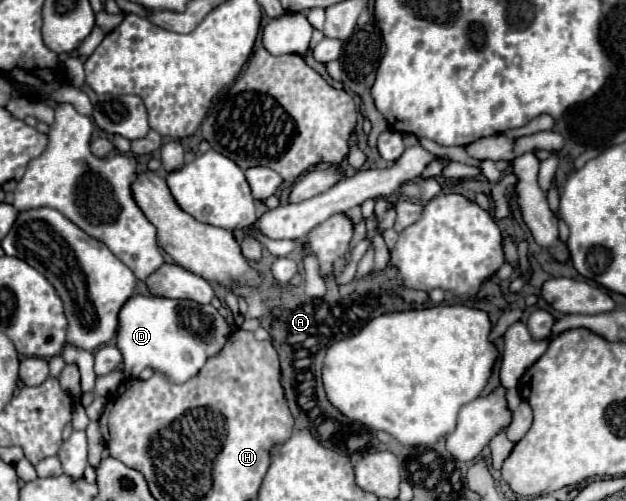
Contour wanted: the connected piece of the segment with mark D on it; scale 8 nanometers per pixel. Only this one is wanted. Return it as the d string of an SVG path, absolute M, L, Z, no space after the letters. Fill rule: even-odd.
M132 295L120 311L116 347L124 357L124 377L136 379L146 367L162 373L170 383L186 383L196 377L210 357L216 357L228 343L232 329L216 307L150 295Z

